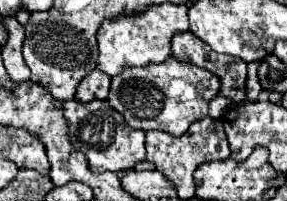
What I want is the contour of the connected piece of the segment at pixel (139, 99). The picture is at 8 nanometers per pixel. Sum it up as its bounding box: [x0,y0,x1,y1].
[109,55,221,137]

